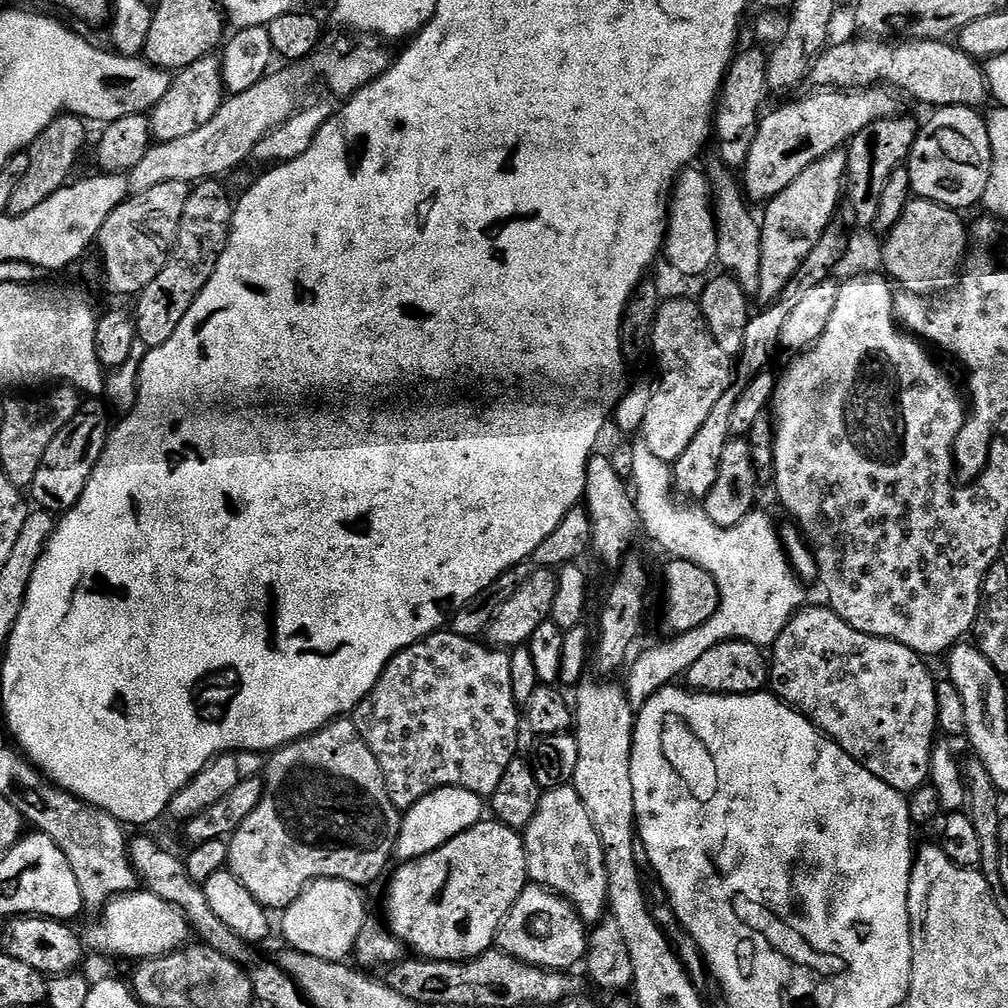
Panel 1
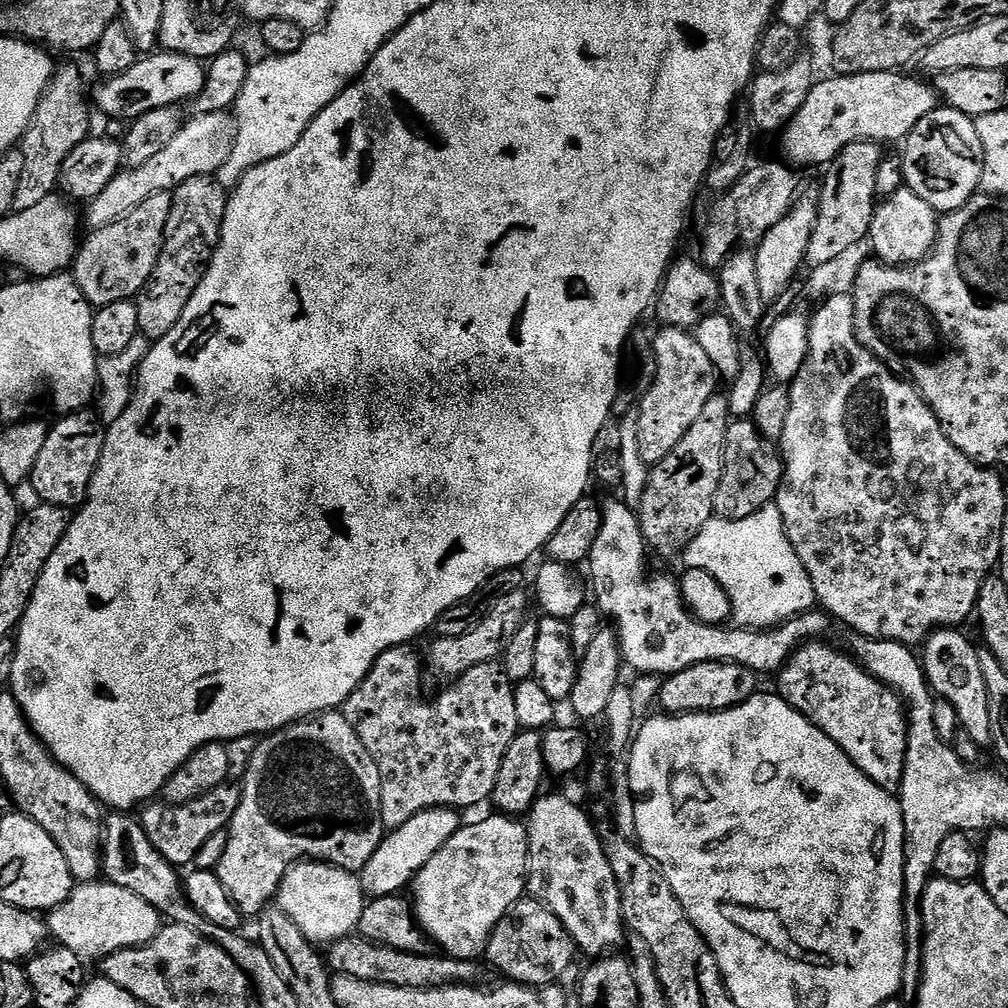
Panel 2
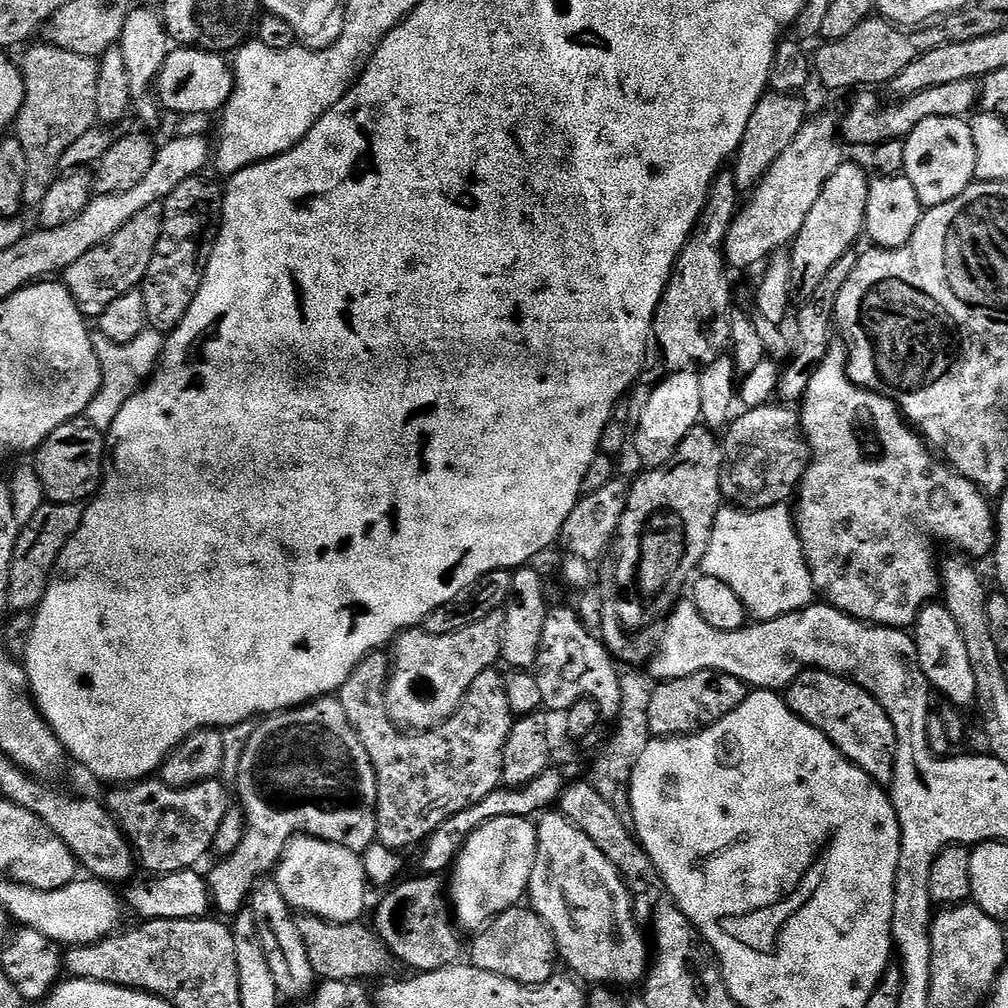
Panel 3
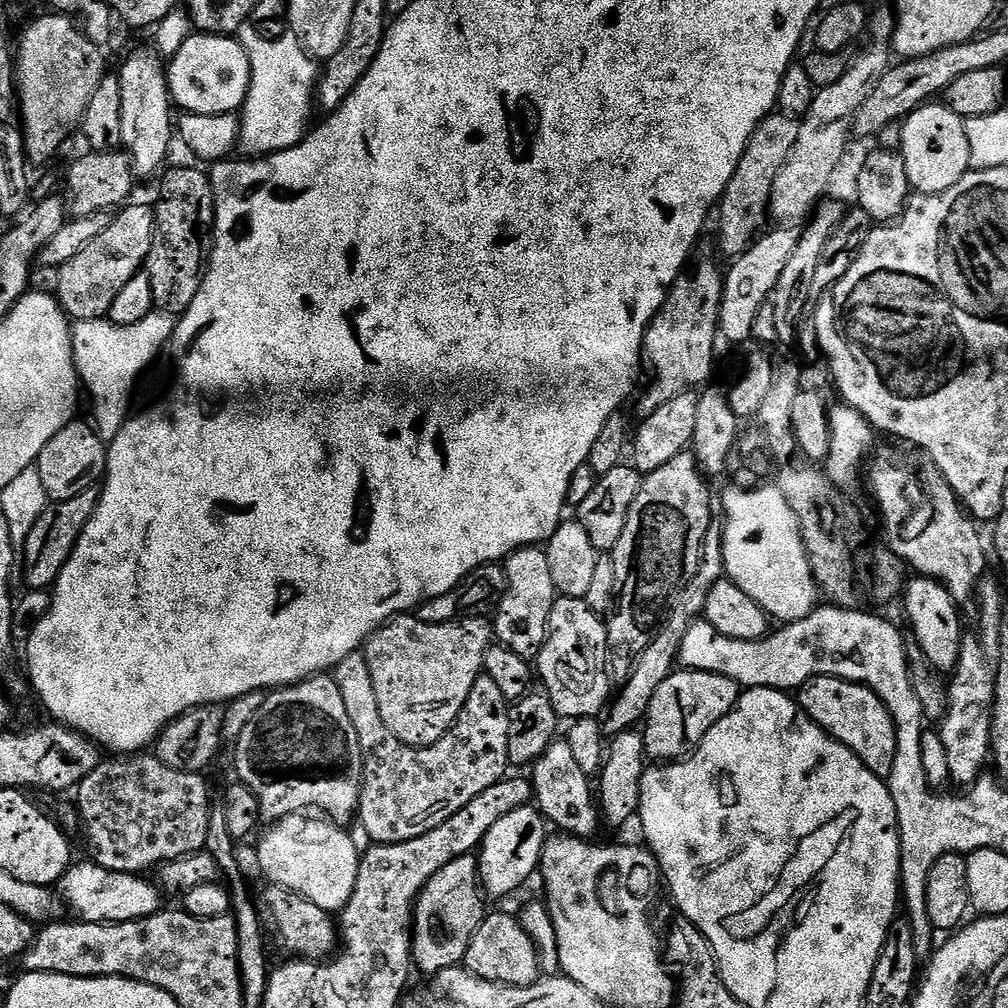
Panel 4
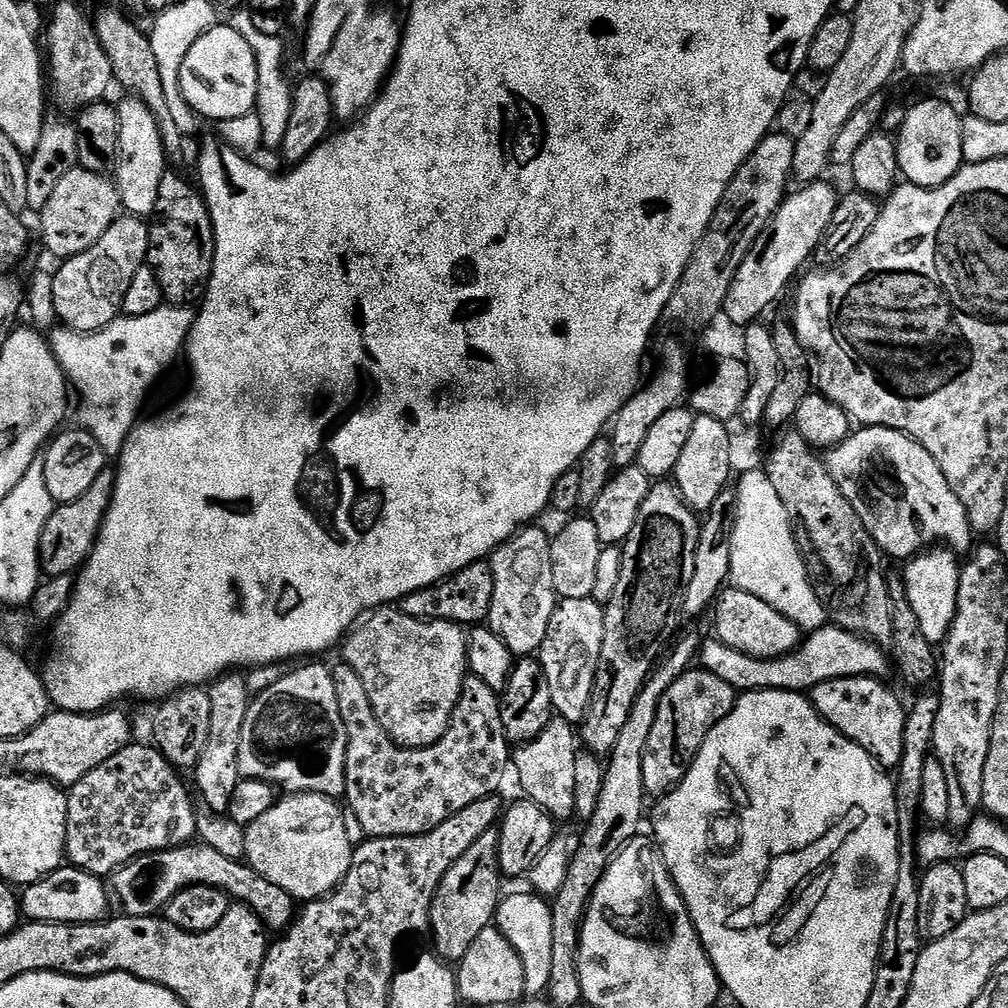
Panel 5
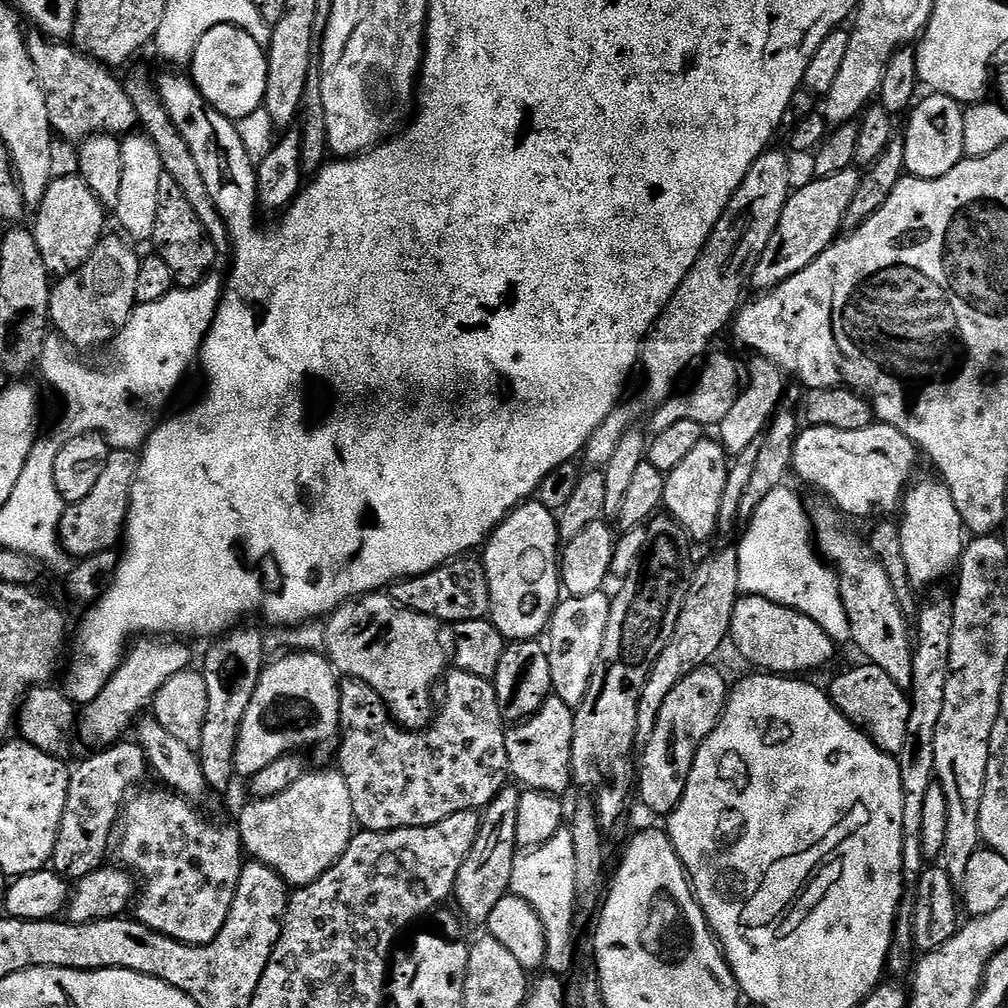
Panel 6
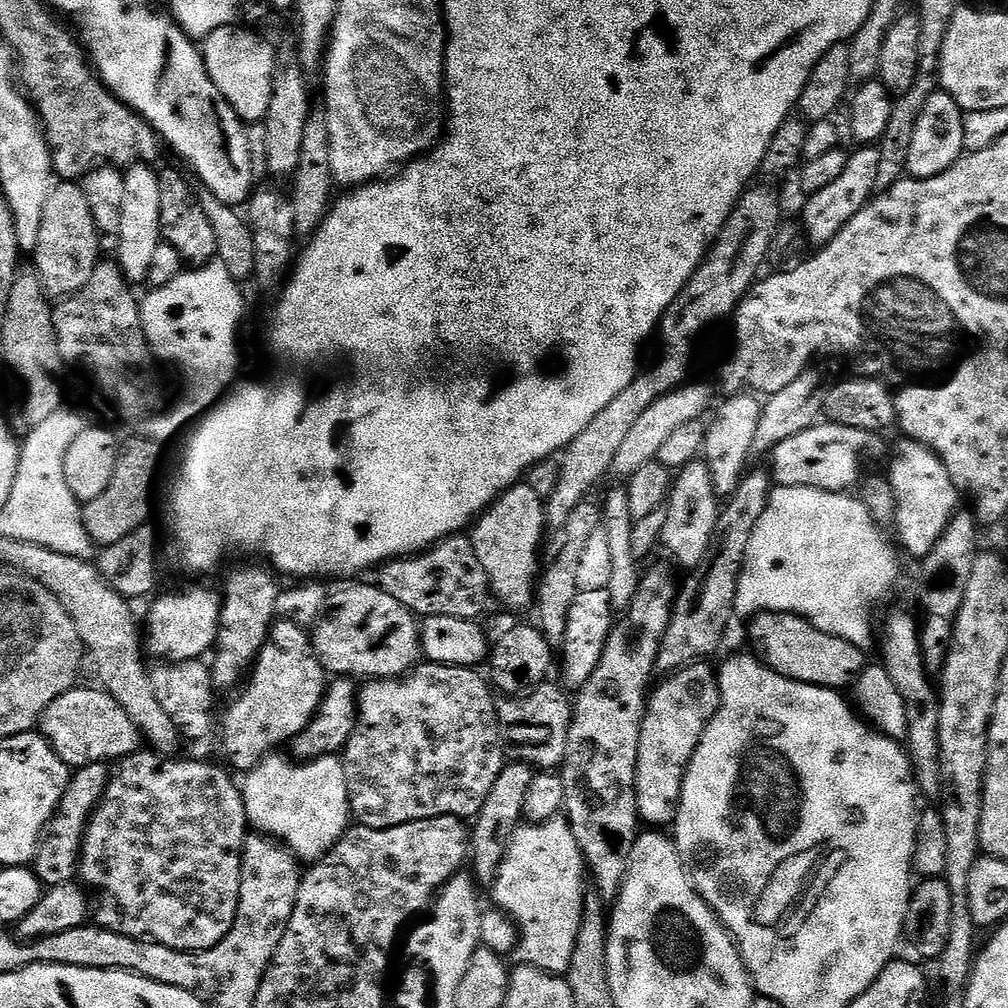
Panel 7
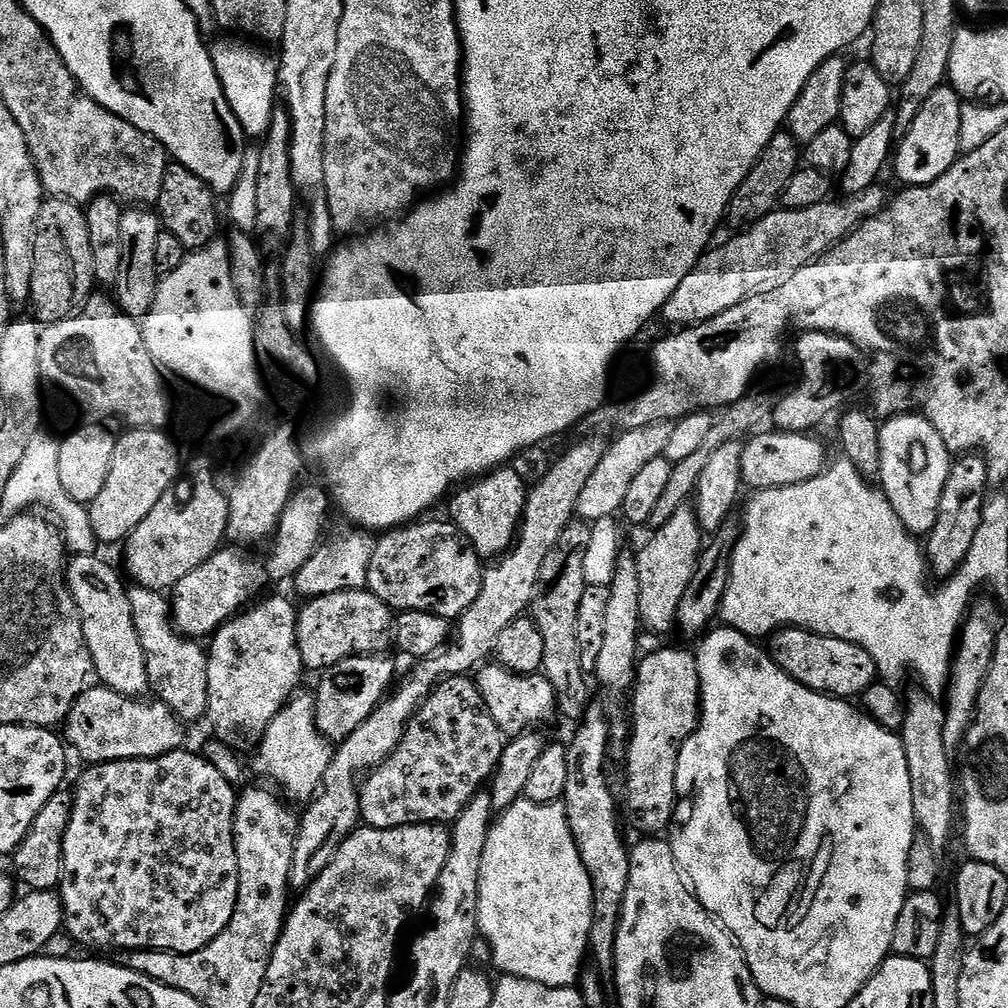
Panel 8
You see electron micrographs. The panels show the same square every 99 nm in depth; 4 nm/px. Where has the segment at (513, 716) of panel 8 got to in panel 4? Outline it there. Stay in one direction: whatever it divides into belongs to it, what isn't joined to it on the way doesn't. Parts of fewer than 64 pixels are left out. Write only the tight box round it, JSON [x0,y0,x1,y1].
[530,738,602,838]

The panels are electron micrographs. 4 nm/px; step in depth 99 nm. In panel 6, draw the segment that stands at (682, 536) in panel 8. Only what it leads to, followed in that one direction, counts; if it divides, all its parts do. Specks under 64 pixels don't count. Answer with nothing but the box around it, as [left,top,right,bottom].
[663,438,730,541]

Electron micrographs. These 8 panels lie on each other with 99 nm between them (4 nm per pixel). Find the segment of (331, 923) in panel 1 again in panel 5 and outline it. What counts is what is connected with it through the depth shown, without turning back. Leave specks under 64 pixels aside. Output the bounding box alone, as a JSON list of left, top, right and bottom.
[246,793,354,902]

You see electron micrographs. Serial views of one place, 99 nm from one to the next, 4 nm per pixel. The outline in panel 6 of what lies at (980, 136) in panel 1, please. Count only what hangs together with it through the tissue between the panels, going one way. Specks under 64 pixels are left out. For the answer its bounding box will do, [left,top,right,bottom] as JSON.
[902,94,965,180]

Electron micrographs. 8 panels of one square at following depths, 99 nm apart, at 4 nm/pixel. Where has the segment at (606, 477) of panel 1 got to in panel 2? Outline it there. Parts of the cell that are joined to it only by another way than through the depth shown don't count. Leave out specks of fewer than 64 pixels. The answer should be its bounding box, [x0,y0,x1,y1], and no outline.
[587,499,830,678]

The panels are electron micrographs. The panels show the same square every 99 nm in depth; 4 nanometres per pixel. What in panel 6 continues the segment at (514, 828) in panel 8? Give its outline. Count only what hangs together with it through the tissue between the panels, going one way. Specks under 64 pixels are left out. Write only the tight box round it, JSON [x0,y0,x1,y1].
[510,826,576,974]

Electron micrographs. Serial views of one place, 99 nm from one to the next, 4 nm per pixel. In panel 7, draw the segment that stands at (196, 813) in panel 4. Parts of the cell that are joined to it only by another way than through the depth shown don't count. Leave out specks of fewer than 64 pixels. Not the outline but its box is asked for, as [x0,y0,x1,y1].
[34,764,110,888]

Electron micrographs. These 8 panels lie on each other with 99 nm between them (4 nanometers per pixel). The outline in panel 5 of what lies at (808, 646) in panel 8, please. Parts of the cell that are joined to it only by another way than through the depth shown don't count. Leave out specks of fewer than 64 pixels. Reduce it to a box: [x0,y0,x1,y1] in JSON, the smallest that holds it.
[715,586,802,660]

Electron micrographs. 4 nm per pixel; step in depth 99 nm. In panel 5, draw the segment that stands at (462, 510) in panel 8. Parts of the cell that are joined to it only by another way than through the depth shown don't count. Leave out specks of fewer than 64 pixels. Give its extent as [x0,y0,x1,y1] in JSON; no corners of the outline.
[486,526,558,658]

